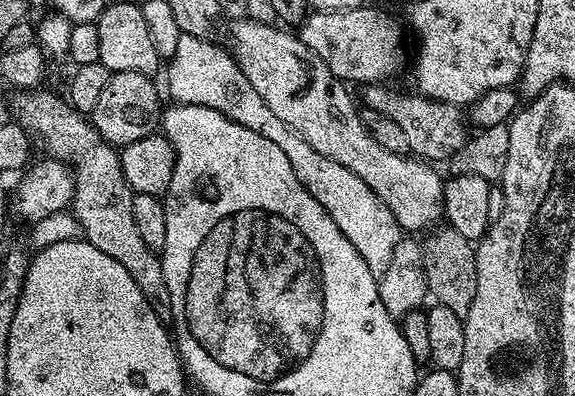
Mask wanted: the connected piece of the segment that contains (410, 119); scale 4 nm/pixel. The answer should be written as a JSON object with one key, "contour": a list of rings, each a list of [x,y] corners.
{"contour":[[[369,84],[364,90],[364,109],[379,112],[387,116],[387,120],[395,120],[395,124],[399,124],[399,128],[407,132],[409,149],[418,159],[428,160],[433,164],[441,161],[444,163],[455,152],[459,152],[459,148],[463,148],[467,139],[467,118],[462,107],[438,102],[435,98],[425,98],[418,93],[400,94],[399,91],[392,90],[389,84]]]}

